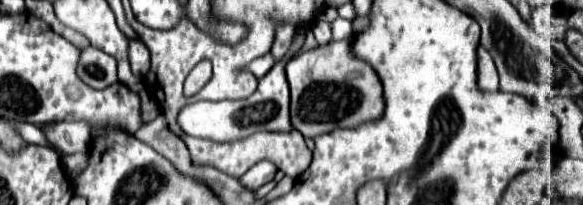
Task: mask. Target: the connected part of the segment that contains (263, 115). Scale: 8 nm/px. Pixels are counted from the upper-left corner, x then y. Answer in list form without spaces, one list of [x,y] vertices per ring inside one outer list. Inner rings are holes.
[[[310,26],[296,28],[294,42],[290,44],[290,54],[286,54],[286,58],[278,60],[274,64],[274,68],[264,78],[260,78],[258,88],[250,98],[188,104],[178,114],[178,126],[194,138],[208,138],[208,140],[214,140],[214,142],[234,142],[234,140],[242,140],[242,138],[246,138],[254,132],[262,132],[262,130],[270,130],[270,132],[288,132],[288,130],[292,130],[290,114],[288,114],[290,90],[288,90],[284,66],[296,54],[296,50],[302,48],[308,30],[310,30]]]

